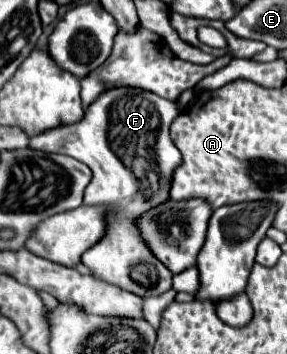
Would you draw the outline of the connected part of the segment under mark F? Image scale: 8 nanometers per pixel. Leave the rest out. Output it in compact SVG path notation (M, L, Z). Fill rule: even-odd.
M112 87L112 89L102 91L98 95L98 99L86 107L84 117L80 121L70 123L70 125L52 127L30 139L32 149L46 151L46 153L64 153L64 155L70 155L90 167L92 179L84 191L84 203L86 205L108 205L108 207L112 207L112 213L108 217L110 227L108 227L106 237L102 237L100 243L96 243L92 249L88 249L88 253L82 255L82 263L92 271L92 275L96 279L112 283L112 285L120 285L122 289L136 293L140 297L156 297L172 287L172 273L144 245L144 241L140 239L138 229L134 225L134 219L140 213L144 213L144 209L150 209L152 205L168 199L168 185L172 181L172 171L182 161L180 151L176 149L176 145L172 143L170 133L168 133L168 127L176 115L178 115L178 111L176 111L174 101L166 101L152 91L138 89L138 87ZM140 155L144 155L144 167L148 167L148 171L150 171L148 193L142 191L142 181L136 177L136 173L132 169L134 157L140 157Z

